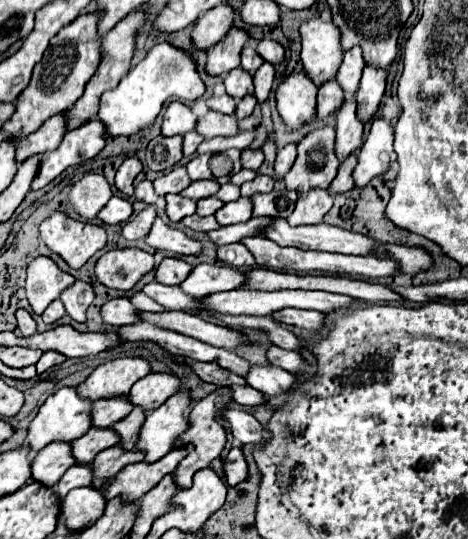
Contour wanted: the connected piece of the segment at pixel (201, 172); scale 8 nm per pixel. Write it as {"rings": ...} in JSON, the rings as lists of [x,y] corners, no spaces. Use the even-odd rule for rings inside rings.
{"rings":[[[205,154],[205,156],[195,156],[193,160],[189,160],[189,162],[185,164],[185,168],[187,168],[187,172],[189,172],[189,178],[191,178],[191,180],[213,178],[213,174],[211,174],[211,170],[209,170],[209,166],[207,166],[209,158],[211,158],[209,154]]]}

